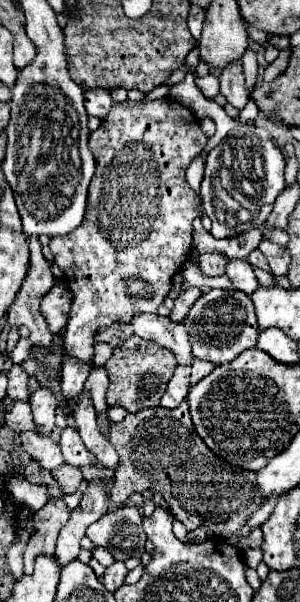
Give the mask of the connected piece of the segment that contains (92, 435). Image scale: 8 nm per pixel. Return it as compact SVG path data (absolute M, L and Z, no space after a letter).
M87 393L79 395L79 407L75 411L75 421L77 421L77 429L79 429L79 435L85 443L85 447L97 457L97 461L105 469L117 471L117 465L119 465L117 451L99 431L97 417L95 417L95 407L93 407L93 401Z

